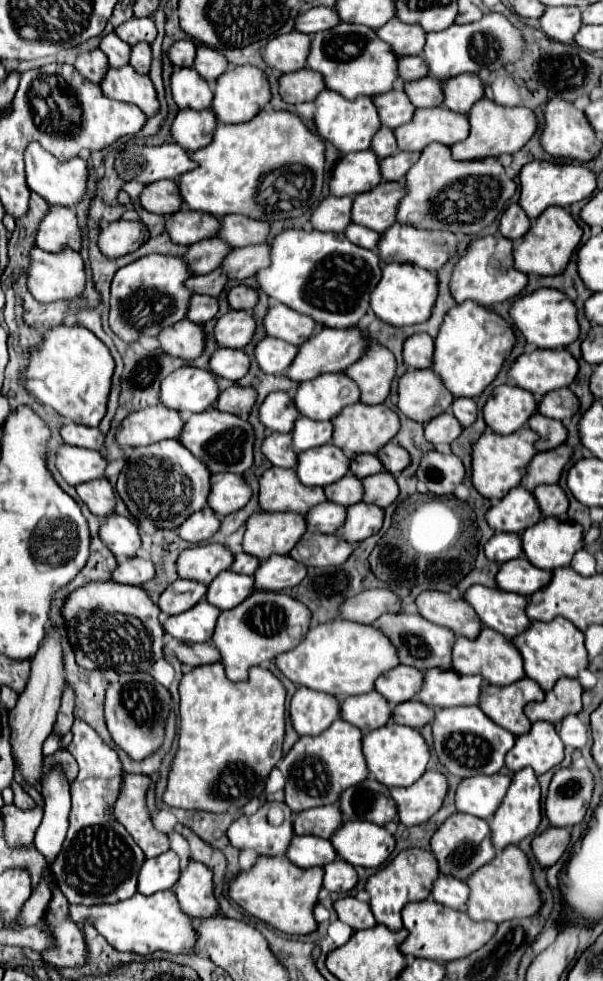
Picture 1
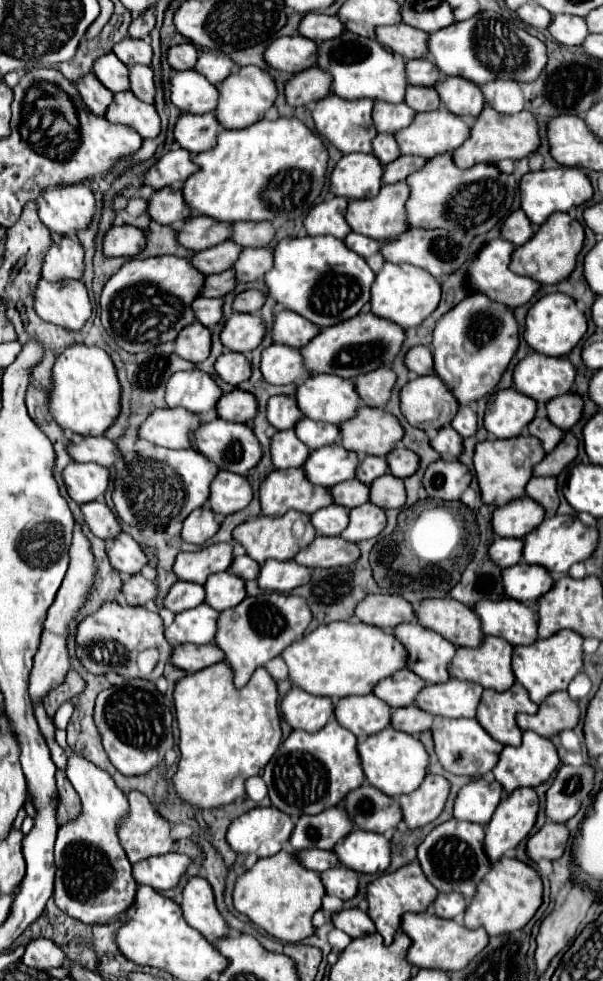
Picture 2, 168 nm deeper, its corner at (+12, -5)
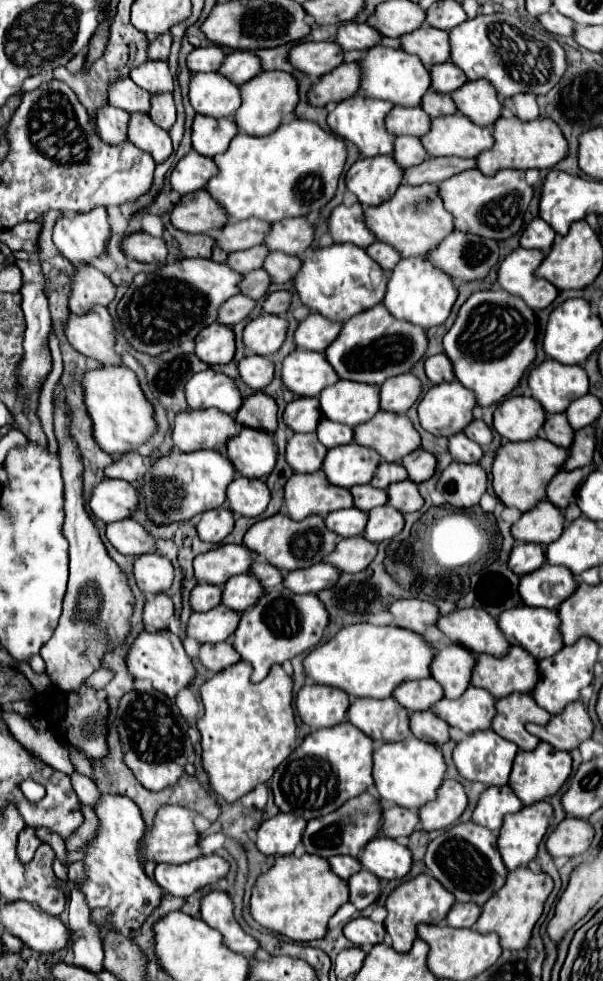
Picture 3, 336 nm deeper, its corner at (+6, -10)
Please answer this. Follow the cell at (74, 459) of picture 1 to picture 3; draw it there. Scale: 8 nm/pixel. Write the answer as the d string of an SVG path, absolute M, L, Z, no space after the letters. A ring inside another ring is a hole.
M104 478L98 482L90 496L90 510L102 522L128 518L138 506L138 494L126 480Z

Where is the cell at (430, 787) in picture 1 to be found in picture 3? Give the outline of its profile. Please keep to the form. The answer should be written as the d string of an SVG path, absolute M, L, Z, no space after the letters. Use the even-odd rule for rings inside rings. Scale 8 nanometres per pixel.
M444 780L436 800L424 804L418 810L422 828L430 832L430 830L440 830L450 826L454 820L460 818L460 814L466 808L466 802L468 800L466 800L462 784L456 780Z

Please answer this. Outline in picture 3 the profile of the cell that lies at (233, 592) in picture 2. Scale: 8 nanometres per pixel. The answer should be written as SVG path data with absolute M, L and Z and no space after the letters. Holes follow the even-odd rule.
M252 574L232 576L232 580L222 586L222 604L234 612L244 612L256 604L260 594L262 586L256 578L252 578Z

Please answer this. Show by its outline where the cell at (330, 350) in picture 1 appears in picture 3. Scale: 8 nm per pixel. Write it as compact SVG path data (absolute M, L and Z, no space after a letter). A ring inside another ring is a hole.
M378 304L376 308L368 308L368 312L360 312L360 316L348 320L338 338L326 348L324 356L342 380L382 384L386 378L410 372L410 368L424 356L426 344L424 328L412 326L404 320L394 320L390 312Z

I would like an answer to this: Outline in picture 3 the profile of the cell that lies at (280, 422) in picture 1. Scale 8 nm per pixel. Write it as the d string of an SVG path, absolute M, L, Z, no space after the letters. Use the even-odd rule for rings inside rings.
M296 398L288 402L282 416L284 424L294 432L314 432L314 424L318 424L320 418L320 406L316 404L316 398Z

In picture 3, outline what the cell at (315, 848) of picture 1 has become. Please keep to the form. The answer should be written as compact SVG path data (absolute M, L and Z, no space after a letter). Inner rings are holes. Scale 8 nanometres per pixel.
M332 856L332 858L328 858L328 862L330 862L332 872L336 876L340 876L342 880L348 880L352 874L362 870L358 858L352 858L352 856Z

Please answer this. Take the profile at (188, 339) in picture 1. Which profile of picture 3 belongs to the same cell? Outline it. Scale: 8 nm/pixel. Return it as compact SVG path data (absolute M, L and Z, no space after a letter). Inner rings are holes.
M214 322L208 328L202 328L202 332L196 336L194 354L210 366L230 362L234 358L234 350L234 332L230 326Z

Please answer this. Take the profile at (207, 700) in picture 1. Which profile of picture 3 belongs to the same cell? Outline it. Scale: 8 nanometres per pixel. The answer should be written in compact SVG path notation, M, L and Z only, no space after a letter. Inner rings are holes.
M240 660L238 664L232 664L222 672L214 674L210 680L206 680L200 686L200 696L204 704L204 716L198 718L198 730L202 734L202 740L200 740L202 768L208 774L210 788L216 792L216 796L224 798L228 804L240 800L258 784L268 782L272 778L274 768L282 764L286 756L290 756L290 752L296 748L292 678L280 666L272 666L268 676L258 684L250 682L250 674L252 674L252 666Z

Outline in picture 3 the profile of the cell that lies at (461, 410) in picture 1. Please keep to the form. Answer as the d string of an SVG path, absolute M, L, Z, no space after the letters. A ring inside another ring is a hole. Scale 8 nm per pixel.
M472 420L464 430L462 430L470 440L474 440L480 446L486 446L492 442L492 432L490 428L484 424L484 420Z

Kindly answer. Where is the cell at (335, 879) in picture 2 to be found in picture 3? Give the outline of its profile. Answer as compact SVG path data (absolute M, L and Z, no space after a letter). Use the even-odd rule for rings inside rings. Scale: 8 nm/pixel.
M368 870L356 872L354 876L348 878L346 884L348 884L348 890L350 890L350 902L358 910L364 910L372 902L376 902L376 898L380 896L378 878L372 876L372 872L368 872Z

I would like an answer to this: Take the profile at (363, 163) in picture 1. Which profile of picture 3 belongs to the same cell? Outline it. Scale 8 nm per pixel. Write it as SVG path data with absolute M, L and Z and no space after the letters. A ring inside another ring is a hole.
M390 156L358 158L346 174L346 186L362 206L380 206L394 196L402 172Z

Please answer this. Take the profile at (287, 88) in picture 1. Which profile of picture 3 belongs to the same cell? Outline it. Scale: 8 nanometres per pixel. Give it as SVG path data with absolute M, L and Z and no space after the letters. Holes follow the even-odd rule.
M356 62L340 64L332 72L324 74L312 88L308 90L308 102L312 106L326 106L328 102L342 102L344 98L350 98L356 94L356 88L360 86L360 68L356 68Z

